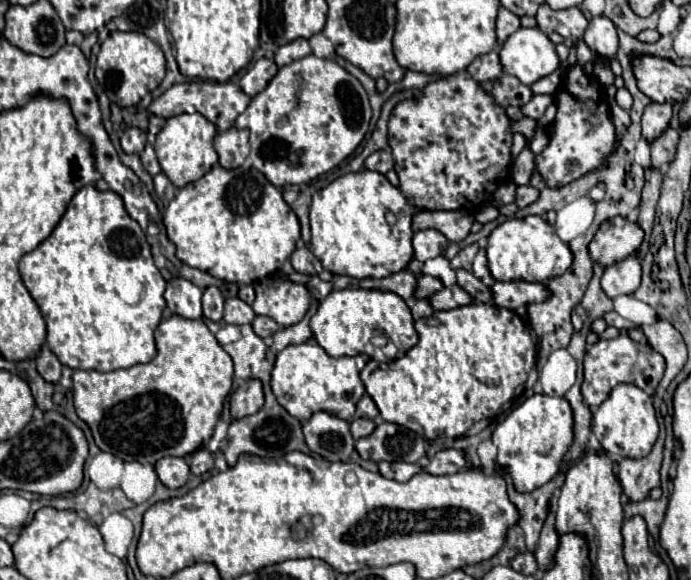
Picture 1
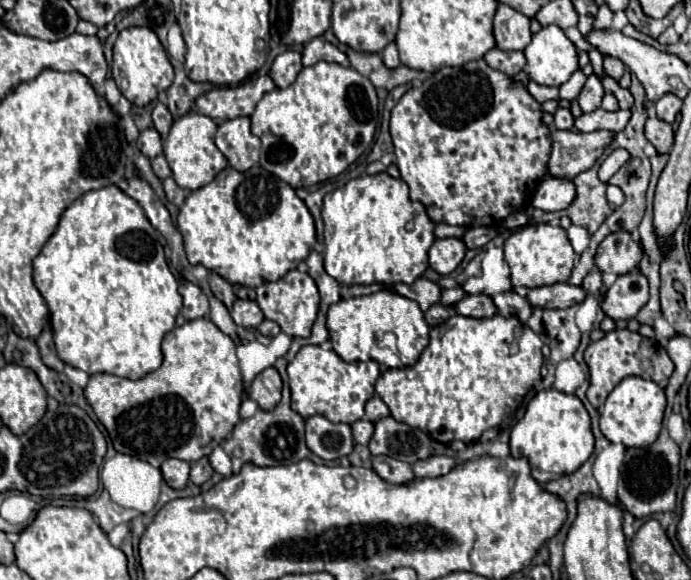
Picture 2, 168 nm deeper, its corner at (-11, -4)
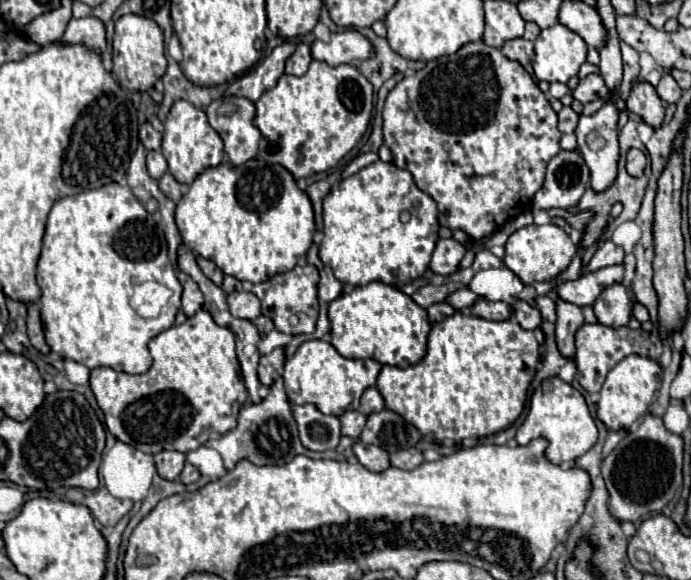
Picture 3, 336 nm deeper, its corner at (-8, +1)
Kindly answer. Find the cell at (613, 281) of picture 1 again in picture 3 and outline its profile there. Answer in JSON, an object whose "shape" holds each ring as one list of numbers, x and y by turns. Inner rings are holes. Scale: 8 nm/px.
{"shape":[[622,282,604,288,594,302,594,312,598,322,604,326,614,326,614,328,626,326,632,316,632,308,636,304,632,294,634,294,632,288,624,286]]}

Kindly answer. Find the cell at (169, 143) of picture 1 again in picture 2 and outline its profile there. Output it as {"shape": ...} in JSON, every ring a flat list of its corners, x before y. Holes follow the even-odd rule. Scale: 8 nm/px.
{"shape":[[189,111,187,115,181,115,173,121,171,131,163,143,163,151,173,171,173,179,179,183,179,187,195,191,211,183,215,175,227,167,227,159,223,159,223,153,215,147,215,131,217,123,211,117,201,115,197,111]]}

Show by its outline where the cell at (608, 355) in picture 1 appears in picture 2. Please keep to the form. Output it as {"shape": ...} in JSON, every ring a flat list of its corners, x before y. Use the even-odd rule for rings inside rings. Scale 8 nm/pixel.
{"shape":[[613,329,609,333,605,333,599,341,589,343,583,357,589,367,587,399,595,409,599,409,605,403,607,395,627,375,639,375,643,379,651,379,651,381,657,381,659,385,665,385,675,369,673,361,667,355,667,349,659,341,643,337,643,335,629,331,629,329]]}

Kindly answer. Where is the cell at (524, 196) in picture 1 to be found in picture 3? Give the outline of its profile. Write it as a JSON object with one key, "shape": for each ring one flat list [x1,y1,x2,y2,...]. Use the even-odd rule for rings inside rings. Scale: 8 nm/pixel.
{"shape":[[558,152,546,168,544,186,534,194,534,210,550,208,572,208,586,190,588,166,578,152]]}

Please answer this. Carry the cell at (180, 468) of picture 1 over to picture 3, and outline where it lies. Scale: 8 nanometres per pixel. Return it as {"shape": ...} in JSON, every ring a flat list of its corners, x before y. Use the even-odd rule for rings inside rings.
{"shape":[[162,450,160,454,154,456,154,462,158,468,158,476,166,480,176,480,184,468,186,454,176,452,176,450]]}

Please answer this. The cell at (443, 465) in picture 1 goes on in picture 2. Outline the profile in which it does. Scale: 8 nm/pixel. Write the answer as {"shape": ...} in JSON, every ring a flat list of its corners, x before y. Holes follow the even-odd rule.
{"shape":[[431,455,427,459,421,459,419,463,413,463,411,467,415,477,441,477,455,467,455,461,445,455]]}

